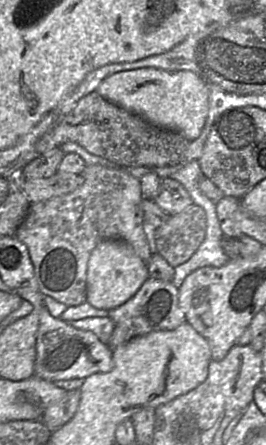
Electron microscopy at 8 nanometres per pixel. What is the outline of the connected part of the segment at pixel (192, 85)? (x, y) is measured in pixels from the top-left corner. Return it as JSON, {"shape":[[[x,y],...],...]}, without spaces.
{"shape":[[[140,68],[115,73],[102,81],[96,91],[105,99],[162,129],[178,132],[192,142],[205,126],[209,113],[209,89],[192,71],[170,72]]]}

